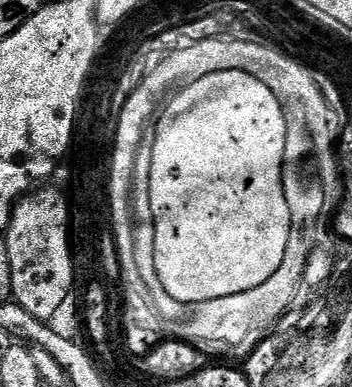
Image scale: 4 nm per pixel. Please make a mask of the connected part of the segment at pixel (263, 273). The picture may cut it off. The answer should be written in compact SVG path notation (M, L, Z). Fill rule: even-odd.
M220 71L212 75L204 75L204 79L191 81L185 87L179 88L165 102L152 133L150 198L155 225L155 261L156 271L159 273L159 279L164 283L165 291L183 305L198 307L206 301L252 291L252 287L260 287L260 283L272 279L276 267L284 263L284 251L288 247L290 238L290 212L282 190L282 160L288 132L285 112L287 113L287 110L278 96L268 91L268 87L260 83L260 79L252 79L252 75L244 71Z

